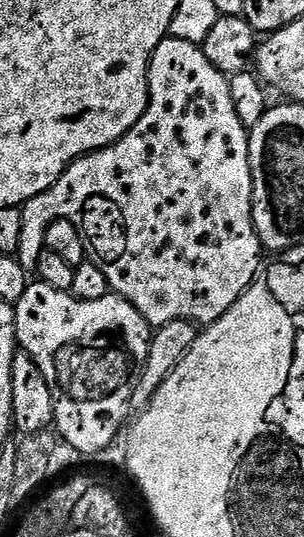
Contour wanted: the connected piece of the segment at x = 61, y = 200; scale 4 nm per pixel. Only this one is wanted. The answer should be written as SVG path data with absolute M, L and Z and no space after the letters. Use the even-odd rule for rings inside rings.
M167 37L160 41L160 45L154 47L154 52L150 58L150 104L144 113L144 117L140 117L140 121L136 121L136 125L132 125L130 132L122 139L117 139L110 147L102 147L98 151L92 151L89 155L84 155L76 162L70 165L61 177L52 184L47 191L40 193L36 197L32 197L21 208L22 220L24 221L24 229L20 231L20 245L17 249L17 257L20 265L24 265L27 273L37 272L40 257L46 252L46 234L48 229L58 219L67 219L78 226L78 230L82 232L83 239L86 240L86 249L88 252L89 262L96 264L100 269L100 273L104 273L104 277L108 277L108 285L113 294L119 295L121 299L126 299L135 307L138 312L143 315L150 323L151 328L157 329L163 327L166 323L172 321L188 321L189 323L197 323L199 325L209 325L216 322L220 317L224 317L224 313L228 313L228 309L232 309L232 305L236 305L236 301L242 296L249 287L254 286L259 278L260 272L263 270L262 255L264 256L264 248L260 237L254 228L254 186L252 185L252 169L250 168L250 136L248 128L242 124L240 117L236 117L236 105L232 105L232 93L230 92L230 80L222 74L220 69L216 69L216 65L212 65L212 61L208 61L208 57L203 53L201 46L197 43L189 43L188 41L180 41L173 37Z

